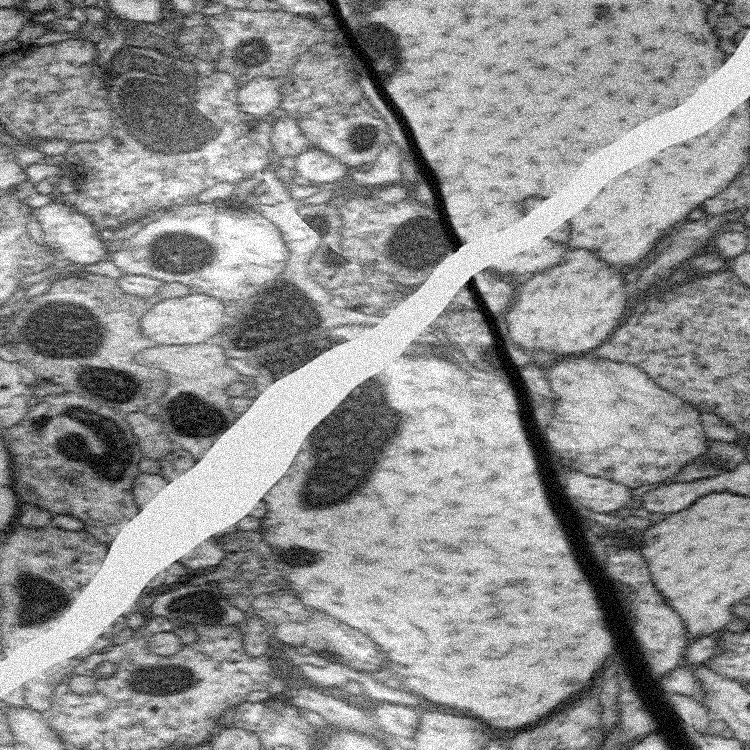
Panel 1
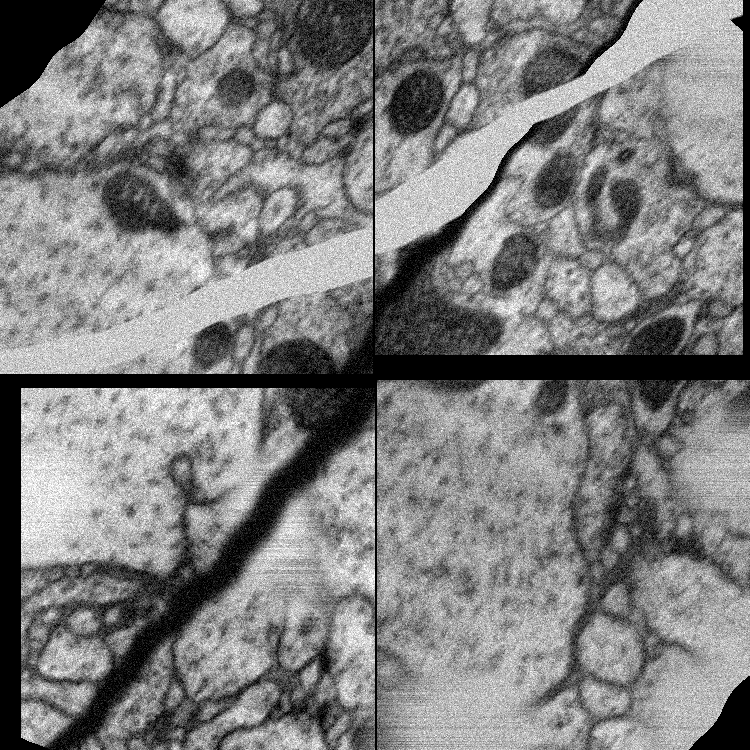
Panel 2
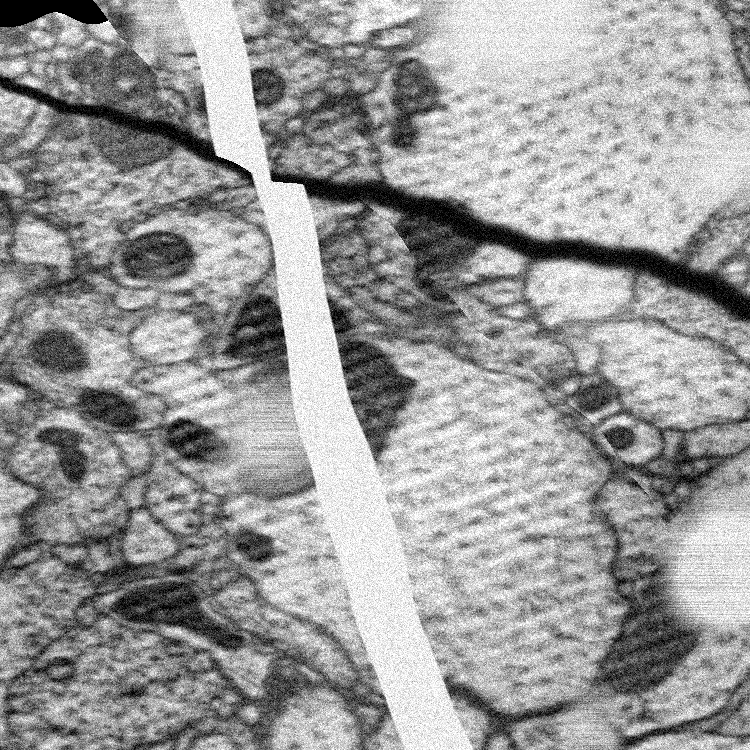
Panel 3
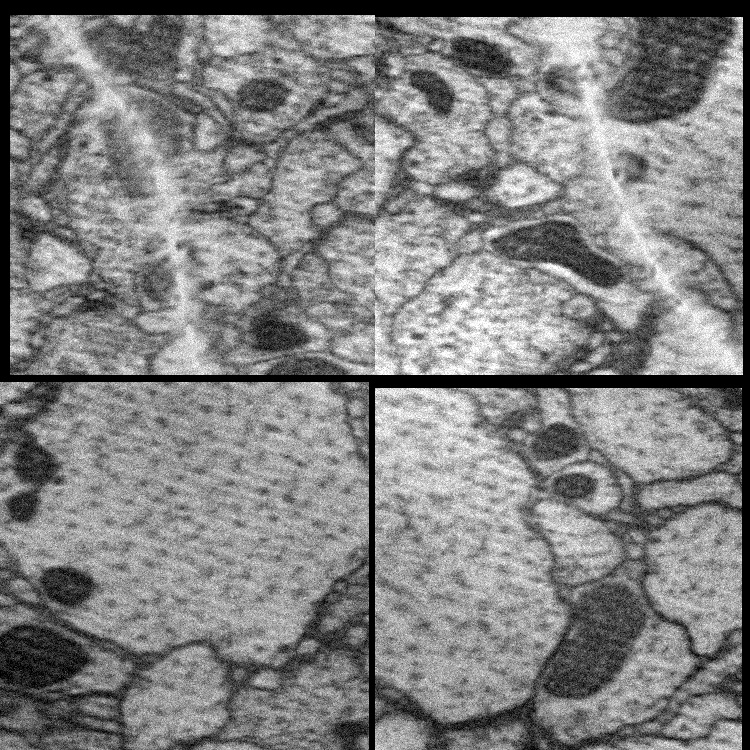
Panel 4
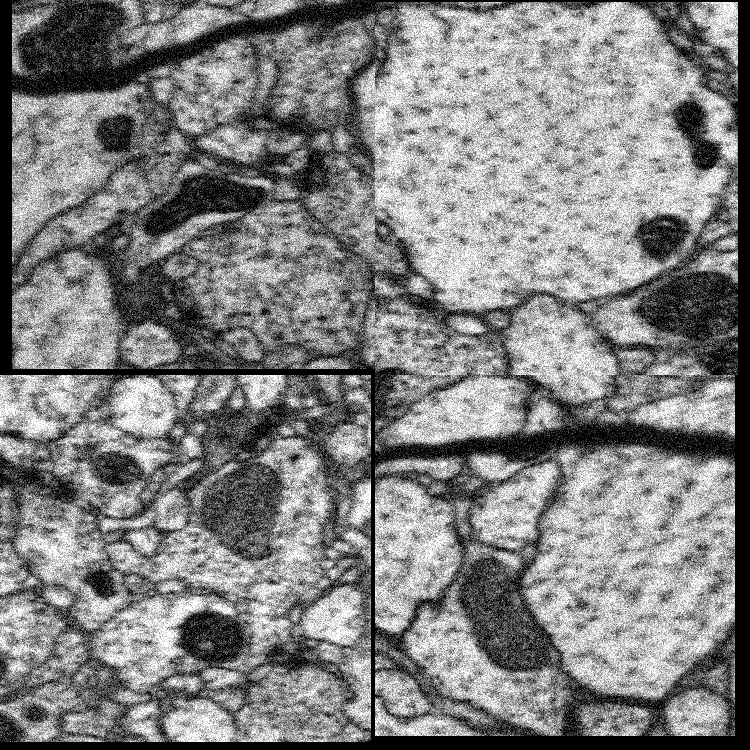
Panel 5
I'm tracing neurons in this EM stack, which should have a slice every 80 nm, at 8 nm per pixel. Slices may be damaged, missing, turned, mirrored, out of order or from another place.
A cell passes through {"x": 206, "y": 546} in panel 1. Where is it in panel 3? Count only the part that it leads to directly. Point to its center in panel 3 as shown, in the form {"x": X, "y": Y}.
{"x": 144, "y": 542}

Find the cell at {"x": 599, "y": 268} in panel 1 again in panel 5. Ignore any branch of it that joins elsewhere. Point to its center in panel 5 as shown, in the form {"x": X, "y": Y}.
{"x": 555, "y": 355}

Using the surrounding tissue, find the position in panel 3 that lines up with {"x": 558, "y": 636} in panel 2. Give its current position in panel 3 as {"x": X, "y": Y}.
{"x": 483, "y": 677}

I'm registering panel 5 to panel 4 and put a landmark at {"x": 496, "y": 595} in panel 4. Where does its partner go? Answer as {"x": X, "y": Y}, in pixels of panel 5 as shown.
{"x": 597, "y": 557}

